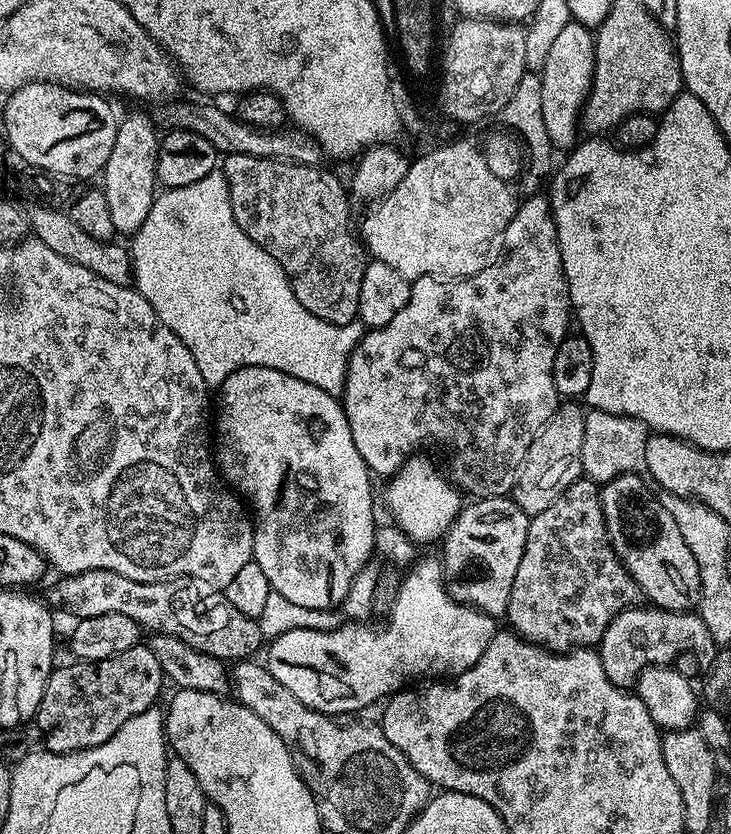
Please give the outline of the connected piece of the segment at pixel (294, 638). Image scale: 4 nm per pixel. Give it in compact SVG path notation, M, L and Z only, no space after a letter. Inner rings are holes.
M422 560L413 563L410 568L412 573L408 572L403 577L392 615L379 625L381 628L375 628L372 624L344 622L329 632L290 630L269 643L272 645L268 648L266 666L270 674L274 674L274 678L278 678L278 682L282 682L282 686L286 686L286 690L298 698L298 702L310 706L315 712L336 718L341 715L339 712L360 712L375 700L383 701L393 692L401 691L409 682L419 681L416 680L419 676L440 678L443 672L459 674L470 670L470 666L482 658L486 646L490 646L495 638L498 631L497 617L477 612L467 604L459 604L447 590L441 561Z

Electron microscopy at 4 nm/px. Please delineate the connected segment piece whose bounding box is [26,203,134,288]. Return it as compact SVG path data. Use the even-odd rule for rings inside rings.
M43 203L36 204L32 209L27 209L28 223L34 229L35 239L41 240L54 254L90 270L98 278L106 278L106 282L114 282L114 286L129 287L133 283L132 253L127 247L124 248L117 242L98 242L87 232L84 232L72 221L71 215L62 213L52 206ZM44 207L44 208L43 208Z

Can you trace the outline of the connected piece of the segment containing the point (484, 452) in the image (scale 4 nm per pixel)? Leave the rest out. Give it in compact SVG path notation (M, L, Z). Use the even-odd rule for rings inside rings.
M547 195L532 196L525 204L523 201L517 207L514 218L504 231L502 248L503 244L504 257L501 260L500 257L493 259L477 276L465 276L455 282L445 282L435 276L423 276L411 281L410 298L405 300L402 310L398 310L398 314L386 326L365 331L363 338L357 342L356 349L348 360L342 403L350 434L354 438L354 446L358 446L358 454L362 454L369 473L377 477L380 475L384 476L383 478L391 478L413 454L419 453L416 451L423 444L437 444L448 459L447 479L461 493L469 492L472 495L469 497L472 498L508 496L516 487L516 479L520 477L520 471L526 462L526 450L530 450L530 442L534 442L536 435L546 427L558 407L558 393L554 386L554 354L558 354L558 346L562 346L562 342L570 335L568 320L570 324L574 309L568 298L568 280L564 276L562 254L558 246L558 230Z

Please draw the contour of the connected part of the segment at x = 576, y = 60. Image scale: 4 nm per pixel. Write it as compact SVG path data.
M576 21L568 23L550 46L550 55L540 69L542 119L552 146L559 151L569 151L578 142L581 114L592 89L595 69L596 46L593 31Z

